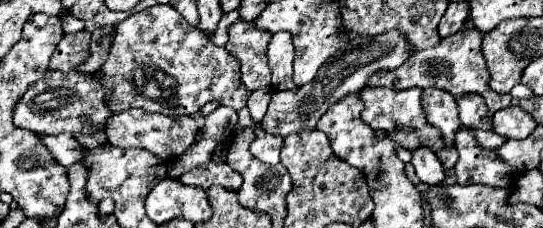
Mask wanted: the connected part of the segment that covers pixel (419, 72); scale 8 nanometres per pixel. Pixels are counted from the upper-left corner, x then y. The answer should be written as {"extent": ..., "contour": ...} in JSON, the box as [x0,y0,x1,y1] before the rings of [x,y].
{"extent":[366,28,508,112],"contour":[[[476,28],[460,30],[448,38],[442,38],[438,46],[416,52],[402,66],[388,70],[388,72],[382,72],[380,76],[372,74],[366,82],[366,86],[370,86],[370,88],[386,86],[392,90],[406,90],[406,88],[414,88],[414,86],[416,88],[440,88],[440,90],[450,92],[452,96],[476,92],[476,94],[484,96],[488,108],[492,112],[496,112],[496,110],[504,108],[508,95],[498,94],[492,88],[488,88],[488,70],[484,64],[484,56],[480,52],[480,44],[482,44],[482,32],[480,30],[476,30]]]}

